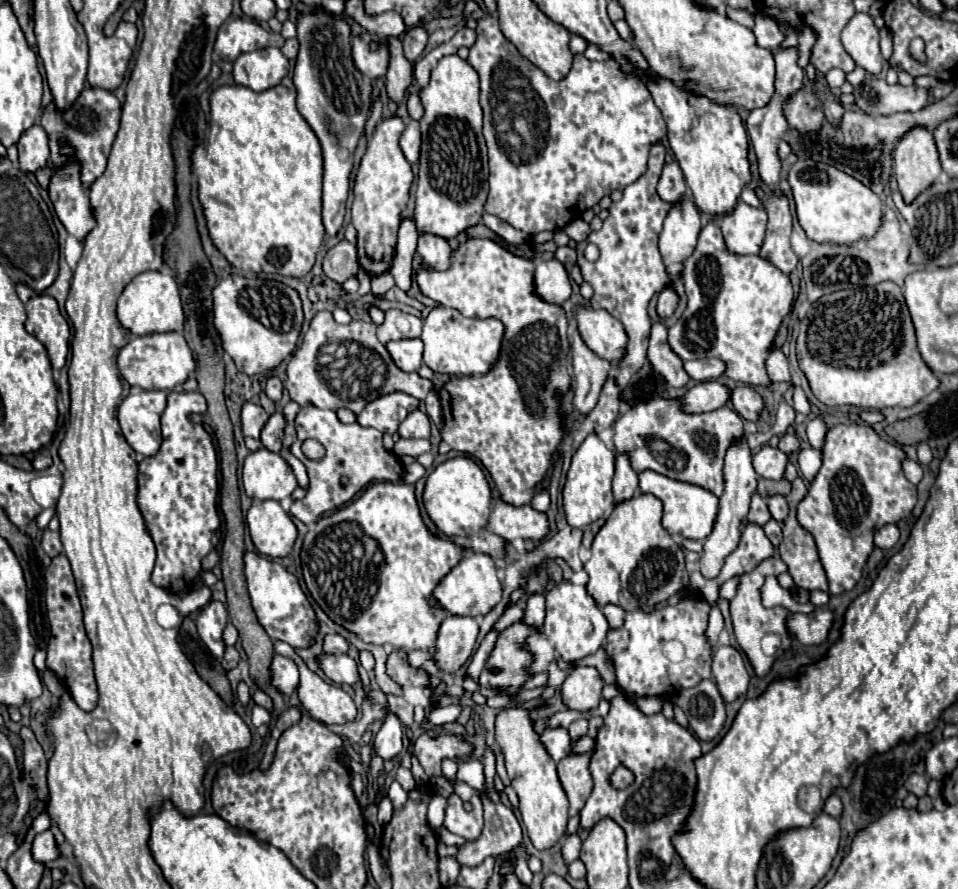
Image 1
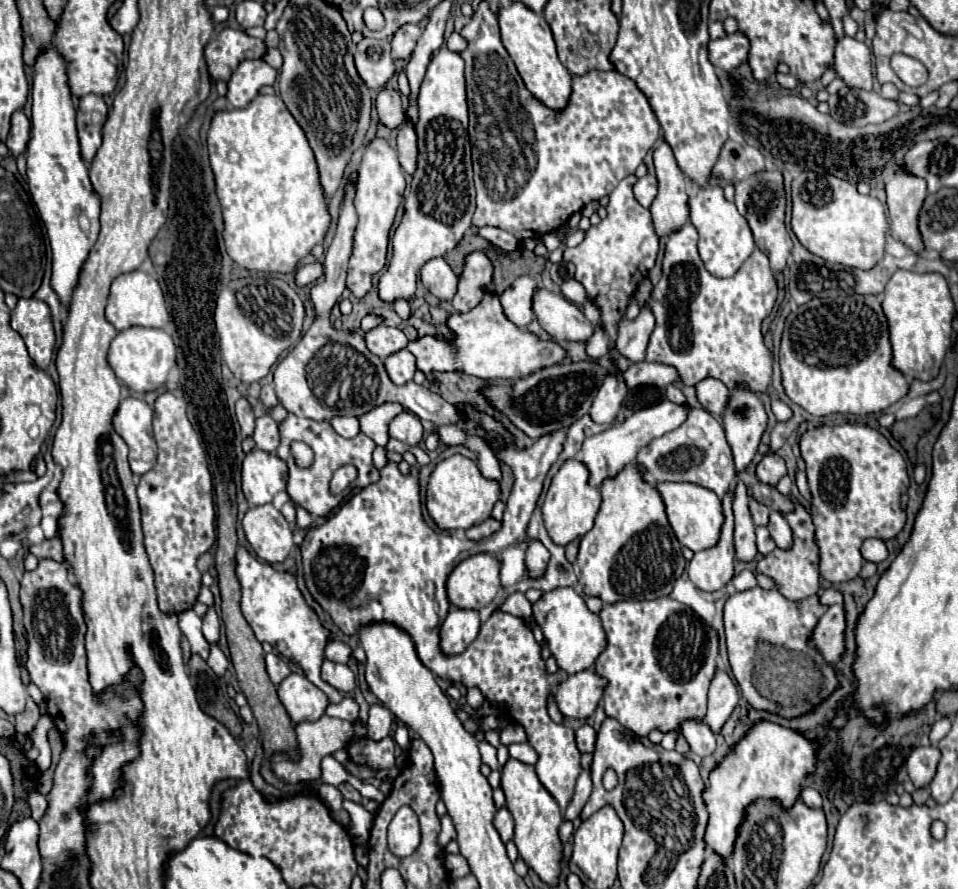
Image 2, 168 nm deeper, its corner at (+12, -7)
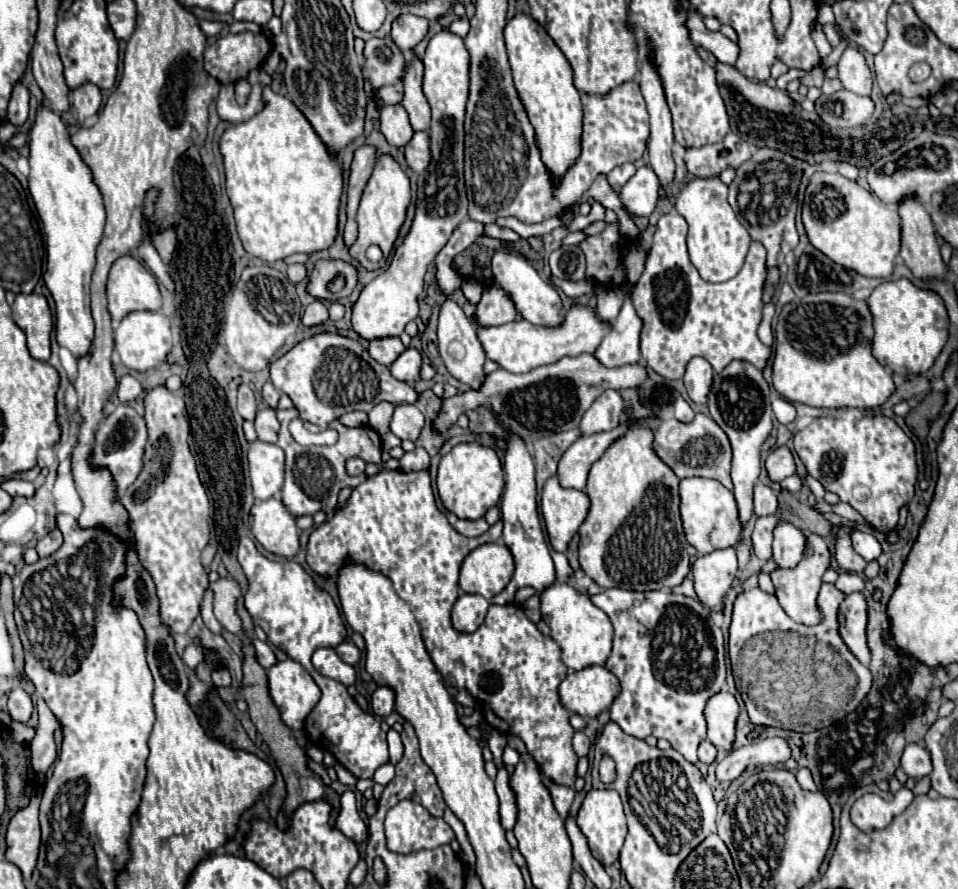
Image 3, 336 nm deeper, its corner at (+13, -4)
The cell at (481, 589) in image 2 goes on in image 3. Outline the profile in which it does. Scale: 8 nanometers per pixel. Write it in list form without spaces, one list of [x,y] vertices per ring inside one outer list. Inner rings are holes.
[[[503,542],[483,544],[463,560],[459,586],[463,592],[491,600],[509,584],[513,570],[513,556]]]

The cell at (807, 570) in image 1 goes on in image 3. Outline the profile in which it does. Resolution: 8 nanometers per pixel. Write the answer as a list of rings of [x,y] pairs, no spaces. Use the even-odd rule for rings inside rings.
[[[809,534],[805,556],[803,556],[801,564],[793,570],[777,568],[775,572],[771,572],[771,580],[775,584],[775,596],[791,620],[811,626],[821,618],[821,610],[817,606],[817,596],[819,596],[819,588],[821,588],[821,576],[829,568],[829,562],[831,562],[831,552],[829,552],[825,540],[821,536]]]

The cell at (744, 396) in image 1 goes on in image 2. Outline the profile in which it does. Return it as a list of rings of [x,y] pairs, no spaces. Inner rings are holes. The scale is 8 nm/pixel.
[[[704,379],[696,385],[696,395],[698,401],[708,409],[712,415],[722,415],[728,401],[730,401],[730,391],[724,387],[724,383],[716,379]]]

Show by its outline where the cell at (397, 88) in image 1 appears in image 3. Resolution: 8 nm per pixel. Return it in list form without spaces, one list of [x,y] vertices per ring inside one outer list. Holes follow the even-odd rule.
[[[383,106],[381,108],[381,132],[391,146],[403,148],[413,138],[413,128],[403,106]]]

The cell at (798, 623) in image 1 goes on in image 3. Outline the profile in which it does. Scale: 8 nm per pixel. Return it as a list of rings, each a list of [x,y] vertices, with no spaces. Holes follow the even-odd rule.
[[[861,592],[849,594],[841,604],[841,636],[861,664],[871,662],[871,650],[867,646],[867,600]]]

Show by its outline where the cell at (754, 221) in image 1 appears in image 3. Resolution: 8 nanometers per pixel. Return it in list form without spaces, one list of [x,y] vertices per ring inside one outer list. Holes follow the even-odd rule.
[[[693,178],[689,180],[675,200],[675,210],[687,220],[687,248],[693,266],[707,282],[725,282],[733,278],[747,256],[751,236],[739,224],[733,208],[727,204],[727,186],[719,178]]]

